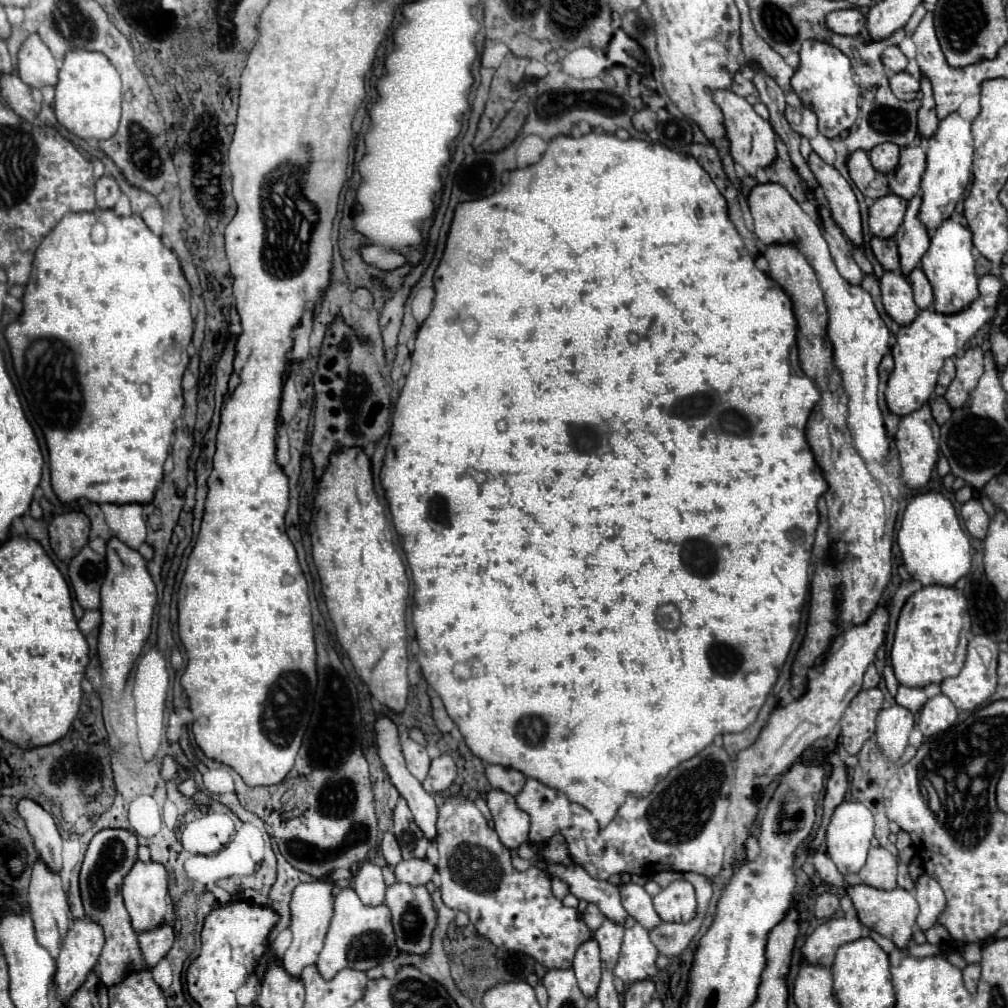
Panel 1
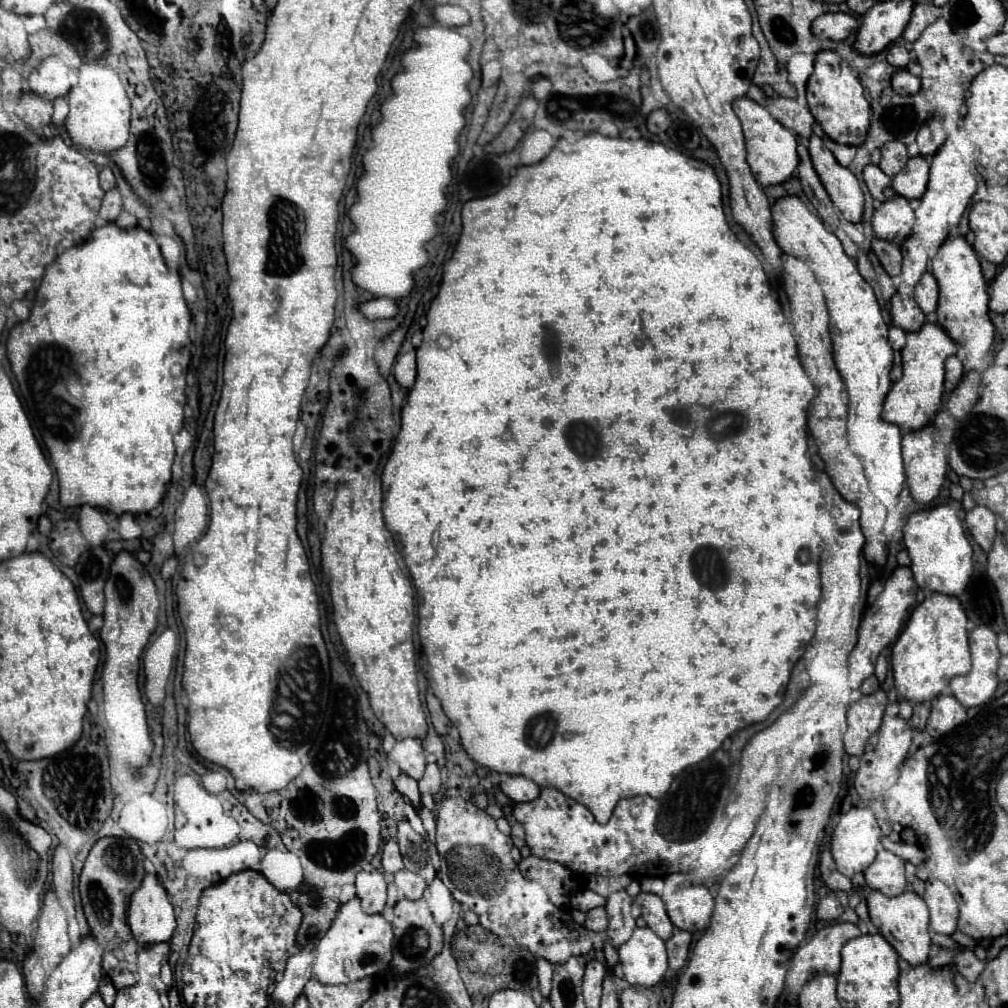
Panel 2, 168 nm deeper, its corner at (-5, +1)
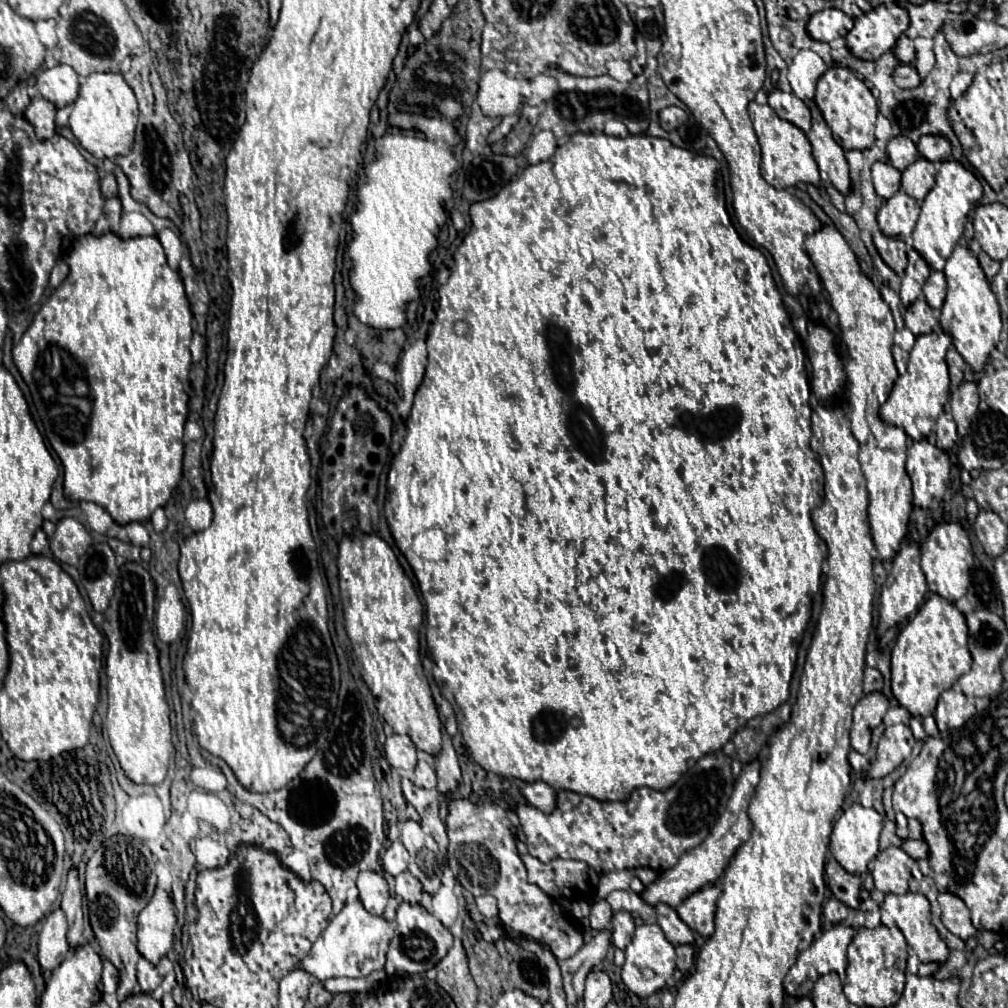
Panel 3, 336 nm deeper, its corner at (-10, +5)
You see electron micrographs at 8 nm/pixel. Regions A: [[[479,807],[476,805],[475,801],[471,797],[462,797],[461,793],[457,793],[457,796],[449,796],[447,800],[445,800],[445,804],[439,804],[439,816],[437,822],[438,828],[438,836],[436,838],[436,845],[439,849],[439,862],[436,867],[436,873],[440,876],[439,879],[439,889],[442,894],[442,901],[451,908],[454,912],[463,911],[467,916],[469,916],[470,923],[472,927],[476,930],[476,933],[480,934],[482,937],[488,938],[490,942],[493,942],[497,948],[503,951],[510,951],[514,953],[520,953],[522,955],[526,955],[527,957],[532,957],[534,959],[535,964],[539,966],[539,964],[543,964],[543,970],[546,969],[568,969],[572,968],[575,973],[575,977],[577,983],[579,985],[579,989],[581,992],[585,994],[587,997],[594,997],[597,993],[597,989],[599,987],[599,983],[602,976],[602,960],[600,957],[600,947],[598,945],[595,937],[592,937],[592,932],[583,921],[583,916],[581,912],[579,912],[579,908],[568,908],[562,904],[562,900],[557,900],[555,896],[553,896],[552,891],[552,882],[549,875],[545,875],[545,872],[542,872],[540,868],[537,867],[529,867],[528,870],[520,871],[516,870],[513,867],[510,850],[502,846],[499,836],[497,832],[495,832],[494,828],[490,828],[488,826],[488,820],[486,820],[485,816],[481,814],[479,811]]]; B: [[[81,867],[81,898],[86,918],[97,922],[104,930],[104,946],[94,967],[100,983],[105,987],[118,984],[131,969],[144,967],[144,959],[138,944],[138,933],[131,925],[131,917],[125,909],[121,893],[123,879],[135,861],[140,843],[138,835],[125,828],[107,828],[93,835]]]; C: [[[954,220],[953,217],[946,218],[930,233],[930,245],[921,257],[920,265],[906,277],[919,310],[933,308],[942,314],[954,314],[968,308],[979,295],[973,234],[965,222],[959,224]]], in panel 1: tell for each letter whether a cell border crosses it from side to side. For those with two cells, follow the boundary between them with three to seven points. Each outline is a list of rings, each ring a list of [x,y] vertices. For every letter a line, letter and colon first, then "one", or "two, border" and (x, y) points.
A: two, border (591, 937), (588, 936), (574, 951), (572, 967)
B: one
C: two, border (920, 265), (932, 289), (933, 307)

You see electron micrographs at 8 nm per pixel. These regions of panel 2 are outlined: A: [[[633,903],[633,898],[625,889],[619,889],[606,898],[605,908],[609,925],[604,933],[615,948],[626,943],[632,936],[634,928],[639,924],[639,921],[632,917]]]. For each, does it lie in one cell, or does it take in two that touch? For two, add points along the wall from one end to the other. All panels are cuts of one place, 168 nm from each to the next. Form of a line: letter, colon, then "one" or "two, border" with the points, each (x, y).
A: one

